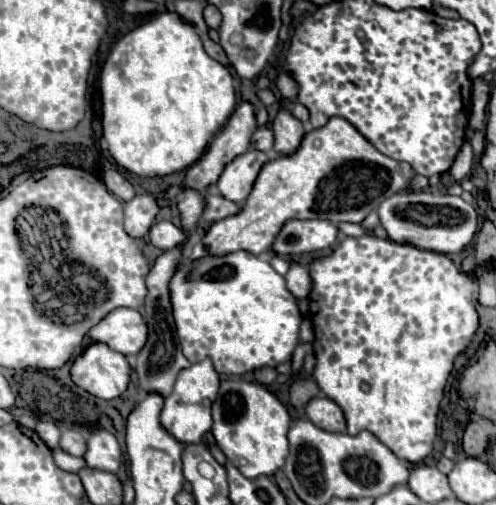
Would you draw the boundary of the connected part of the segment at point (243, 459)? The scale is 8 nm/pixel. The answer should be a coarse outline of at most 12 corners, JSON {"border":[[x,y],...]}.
{"border":[[220,383],[212,435],[248,479],[288,455],[290,415],[260,383]]}

